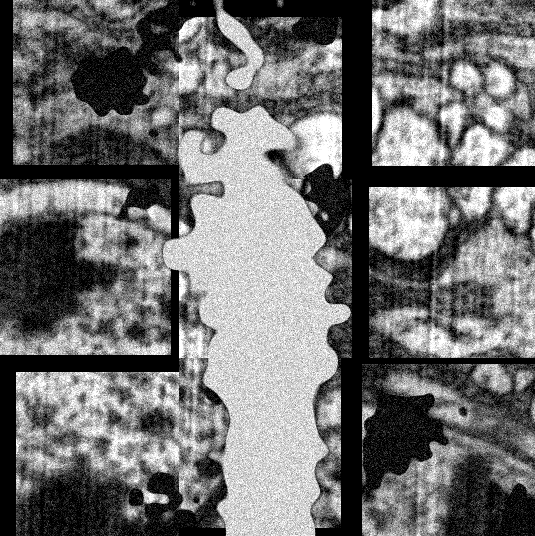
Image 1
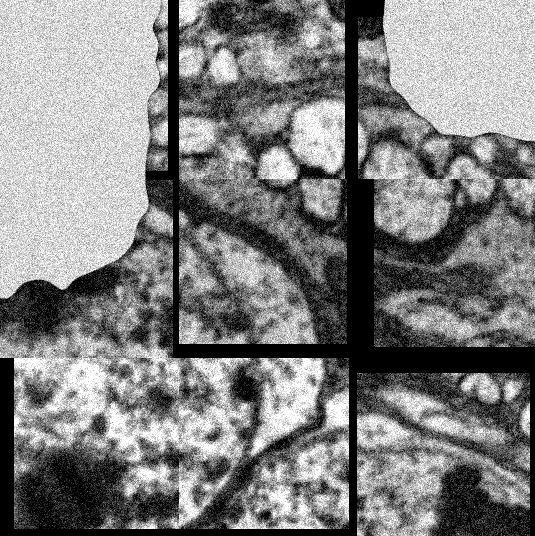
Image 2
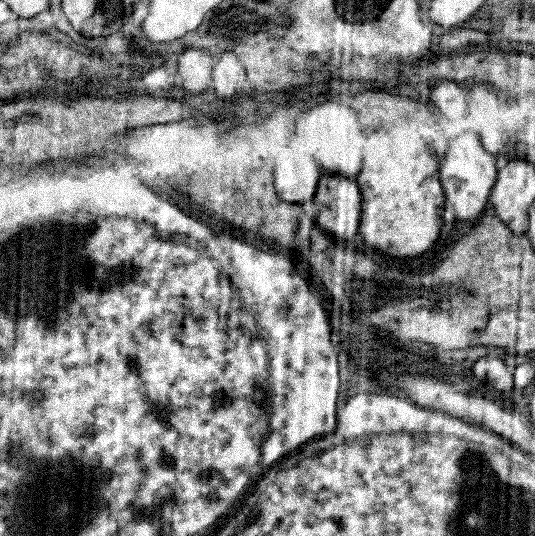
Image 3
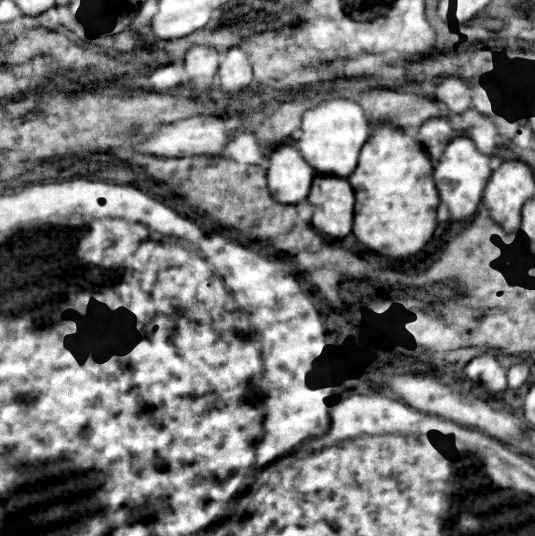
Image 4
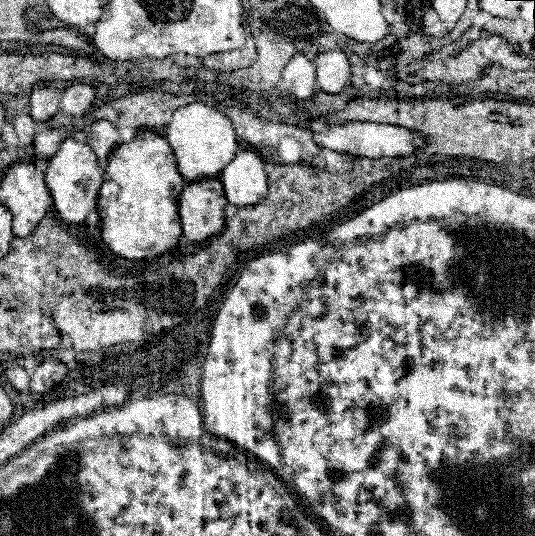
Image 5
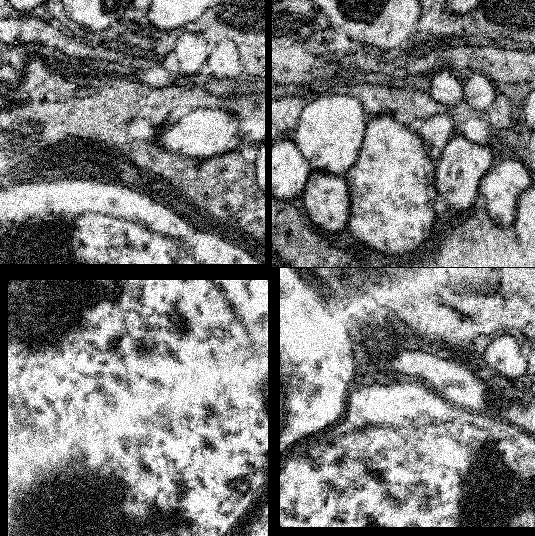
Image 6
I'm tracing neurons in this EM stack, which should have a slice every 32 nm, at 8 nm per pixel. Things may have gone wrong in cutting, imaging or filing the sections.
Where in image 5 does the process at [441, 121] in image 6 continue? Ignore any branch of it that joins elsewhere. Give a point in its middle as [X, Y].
[102, 136]

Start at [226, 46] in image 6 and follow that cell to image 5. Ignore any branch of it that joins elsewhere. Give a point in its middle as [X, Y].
[299, 76]

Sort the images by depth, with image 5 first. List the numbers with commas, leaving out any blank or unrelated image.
5, 3, 4, 2, 1, 6

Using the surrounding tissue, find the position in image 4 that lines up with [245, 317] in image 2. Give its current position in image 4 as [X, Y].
[255, 331]

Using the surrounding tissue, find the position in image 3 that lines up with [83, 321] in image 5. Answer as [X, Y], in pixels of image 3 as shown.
[458, 320]

